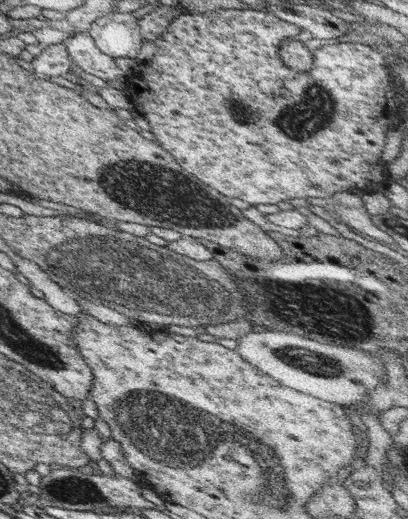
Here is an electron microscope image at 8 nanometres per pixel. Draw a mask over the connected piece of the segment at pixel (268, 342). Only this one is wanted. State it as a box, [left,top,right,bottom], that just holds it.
[236,330,385,407]

